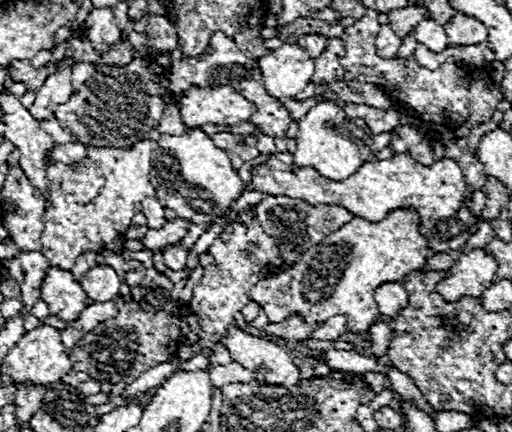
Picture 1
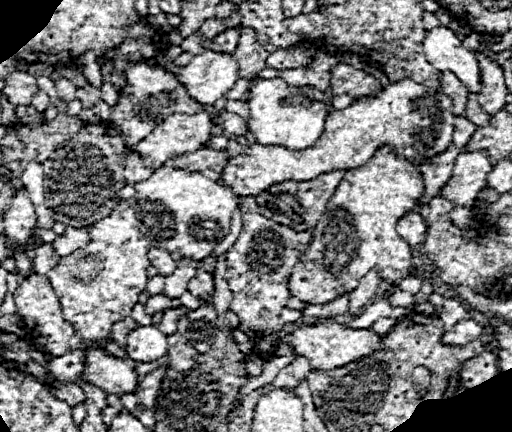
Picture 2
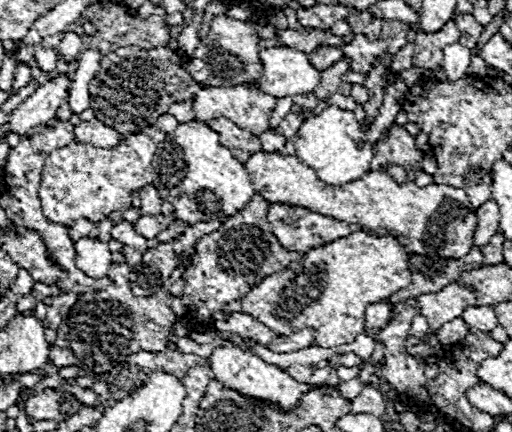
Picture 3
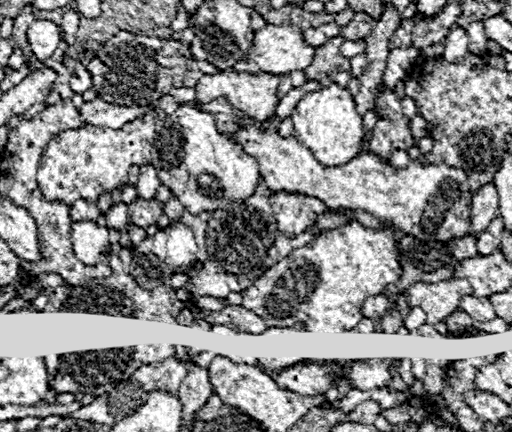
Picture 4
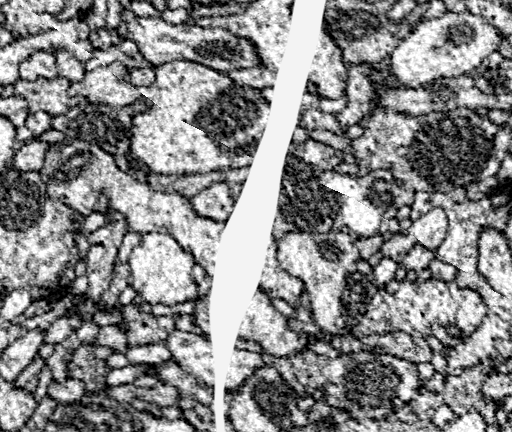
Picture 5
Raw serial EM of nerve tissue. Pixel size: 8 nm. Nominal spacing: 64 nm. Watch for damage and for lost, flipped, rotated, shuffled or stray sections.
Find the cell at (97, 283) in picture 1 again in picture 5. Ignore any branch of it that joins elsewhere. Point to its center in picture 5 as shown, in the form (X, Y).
(429, 230)

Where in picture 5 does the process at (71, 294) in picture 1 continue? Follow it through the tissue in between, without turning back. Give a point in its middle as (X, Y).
(494, 261)

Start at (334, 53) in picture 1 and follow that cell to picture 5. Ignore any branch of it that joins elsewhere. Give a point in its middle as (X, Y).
(146, 327)

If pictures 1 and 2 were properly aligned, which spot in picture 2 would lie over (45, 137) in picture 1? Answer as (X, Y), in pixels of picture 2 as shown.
(33, 243)

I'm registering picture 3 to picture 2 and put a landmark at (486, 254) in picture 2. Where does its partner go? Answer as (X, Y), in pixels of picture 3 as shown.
(427, 375)

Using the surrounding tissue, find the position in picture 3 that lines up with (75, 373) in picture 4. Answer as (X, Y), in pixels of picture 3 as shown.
(75, 348)

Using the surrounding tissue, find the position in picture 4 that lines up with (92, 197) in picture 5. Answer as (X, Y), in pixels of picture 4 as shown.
(411, 178)

